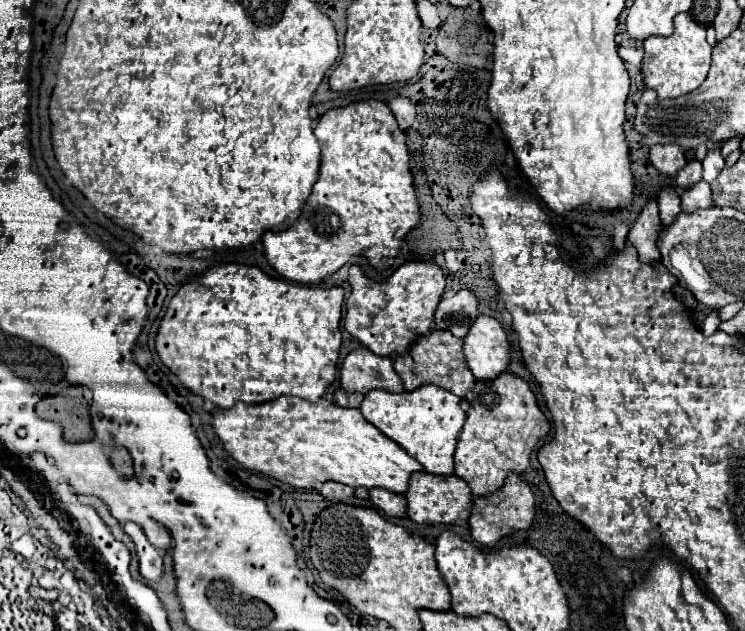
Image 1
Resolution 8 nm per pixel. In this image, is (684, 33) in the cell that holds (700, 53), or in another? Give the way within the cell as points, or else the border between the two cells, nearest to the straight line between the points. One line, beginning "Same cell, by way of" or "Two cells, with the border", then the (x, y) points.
Same cell, by way of (695, 40)

